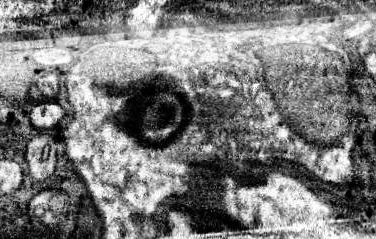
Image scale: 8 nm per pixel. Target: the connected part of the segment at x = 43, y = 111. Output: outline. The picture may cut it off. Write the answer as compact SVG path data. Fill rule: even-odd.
M38 102L32 112L30 112L30 120L32 120L32 126L36 130L54 130L60 120L64 118L64 108L58 104L58 102Z

